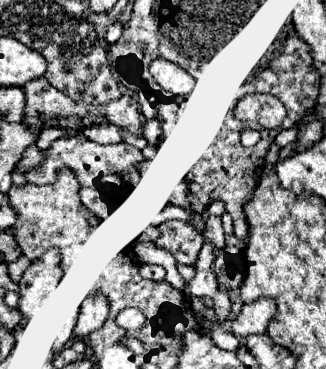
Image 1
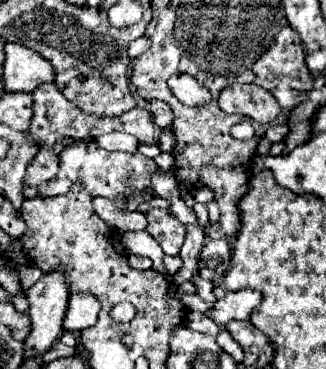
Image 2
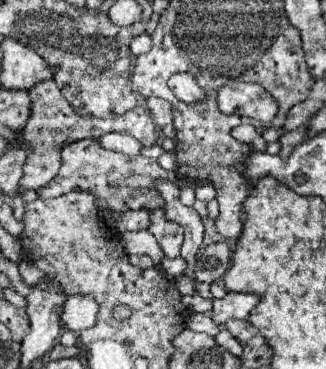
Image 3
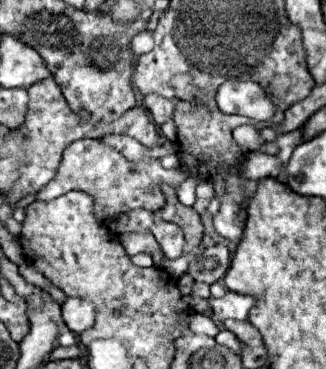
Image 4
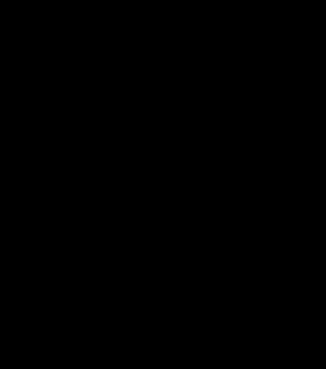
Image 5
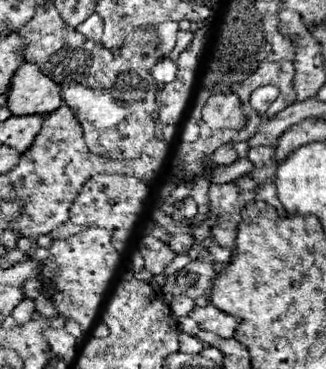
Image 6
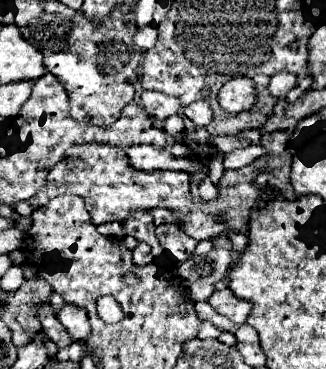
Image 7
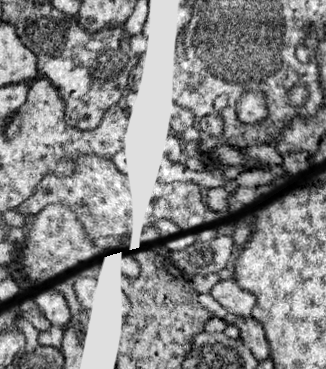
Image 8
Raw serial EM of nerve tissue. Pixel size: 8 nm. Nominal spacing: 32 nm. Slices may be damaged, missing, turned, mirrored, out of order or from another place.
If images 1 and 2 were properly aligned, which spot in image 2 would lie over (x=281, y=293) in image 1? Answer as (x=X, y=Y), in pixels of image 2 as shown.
(x=268, y=283)

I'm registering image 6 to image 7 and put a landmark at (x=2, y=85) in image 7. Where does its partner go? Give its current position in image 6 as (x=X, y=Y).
(x=15, y=115)

